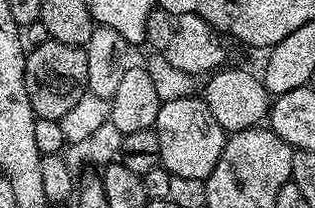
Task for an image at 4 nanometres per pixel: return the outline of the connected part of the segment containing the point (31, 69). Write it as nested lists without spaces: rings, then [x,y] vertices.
[[[51,38],[44,42],[25,56],[25,88],[36,118],[60,121],[87,93],[87,53],[84,47],[63,45]]]

